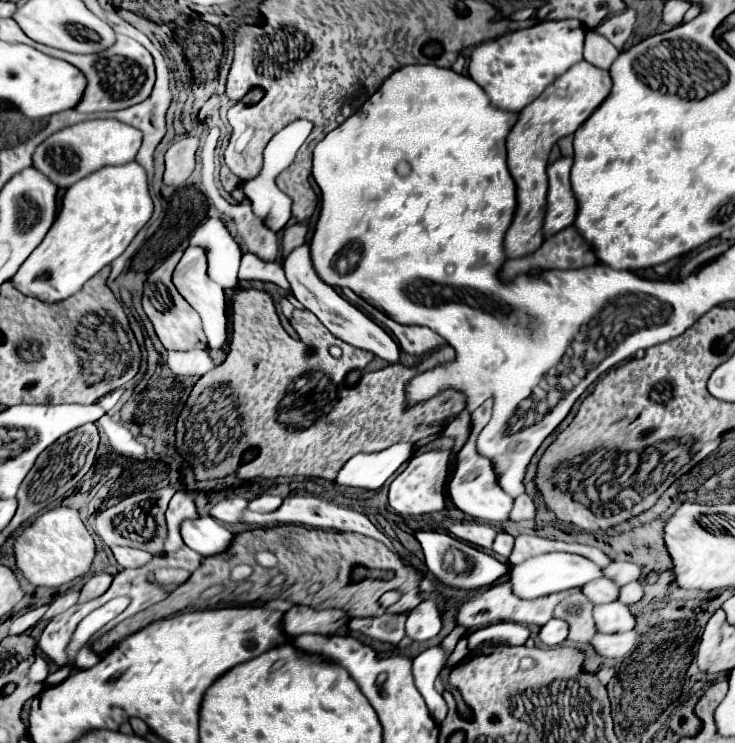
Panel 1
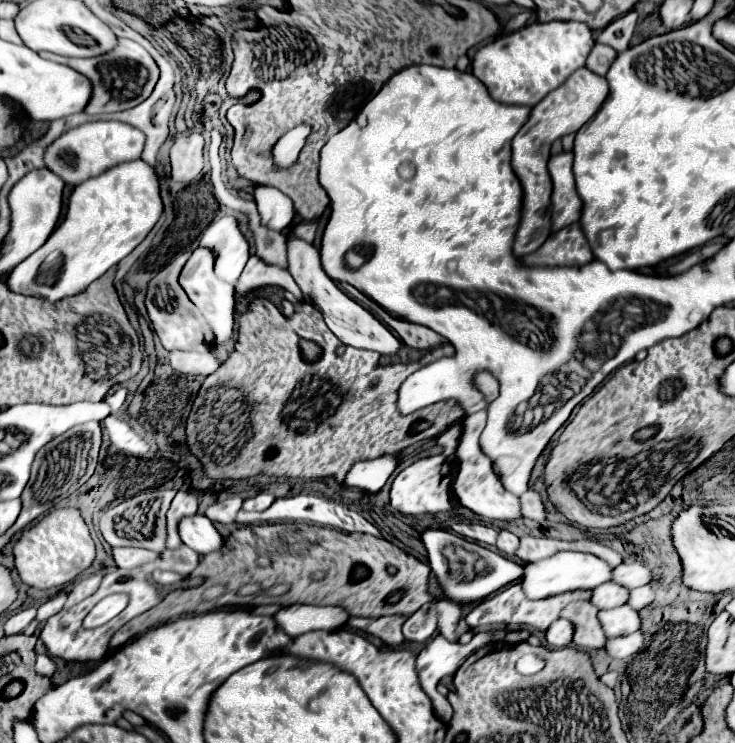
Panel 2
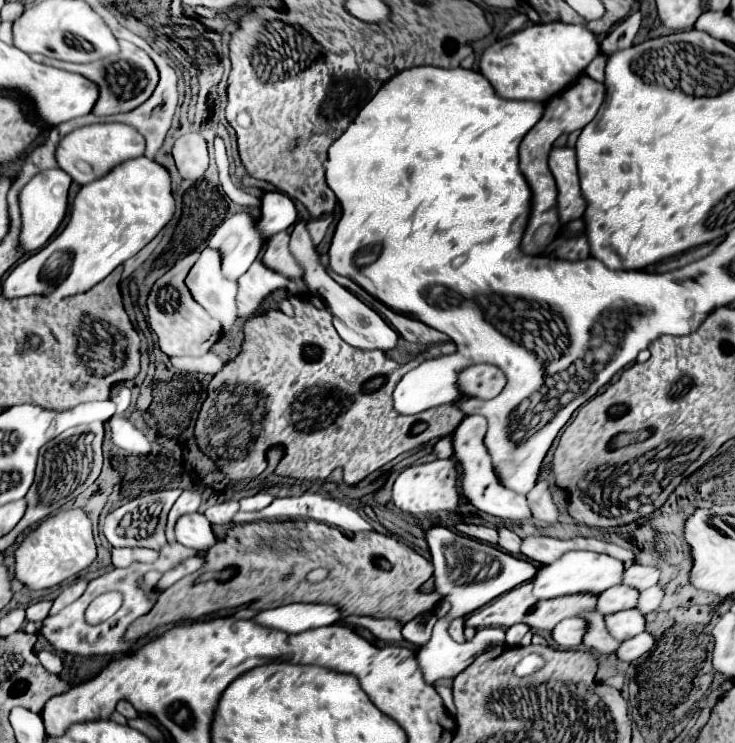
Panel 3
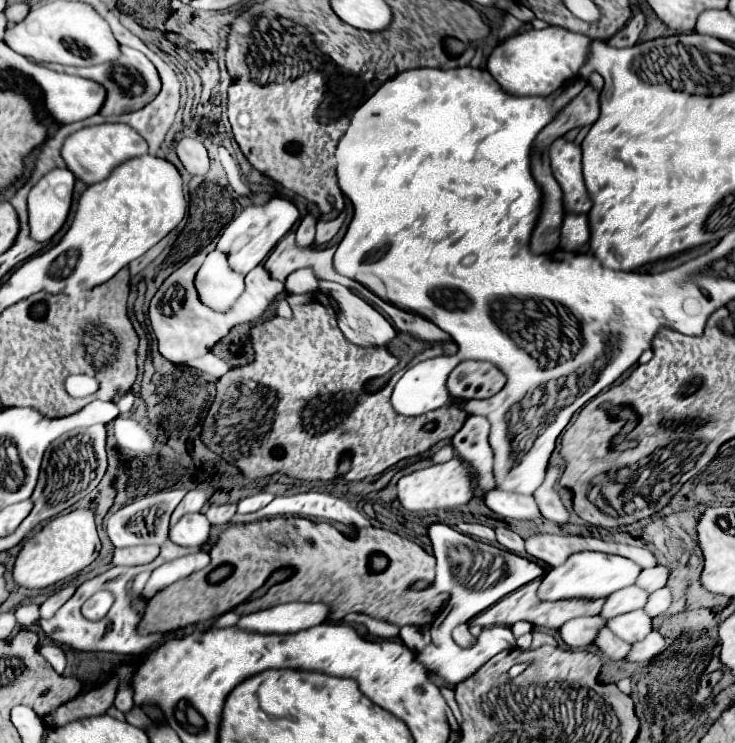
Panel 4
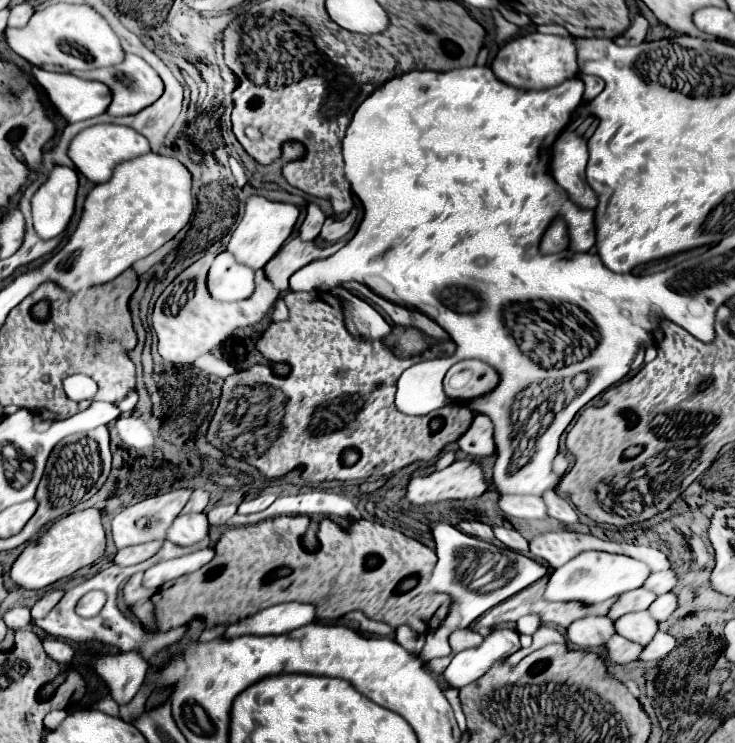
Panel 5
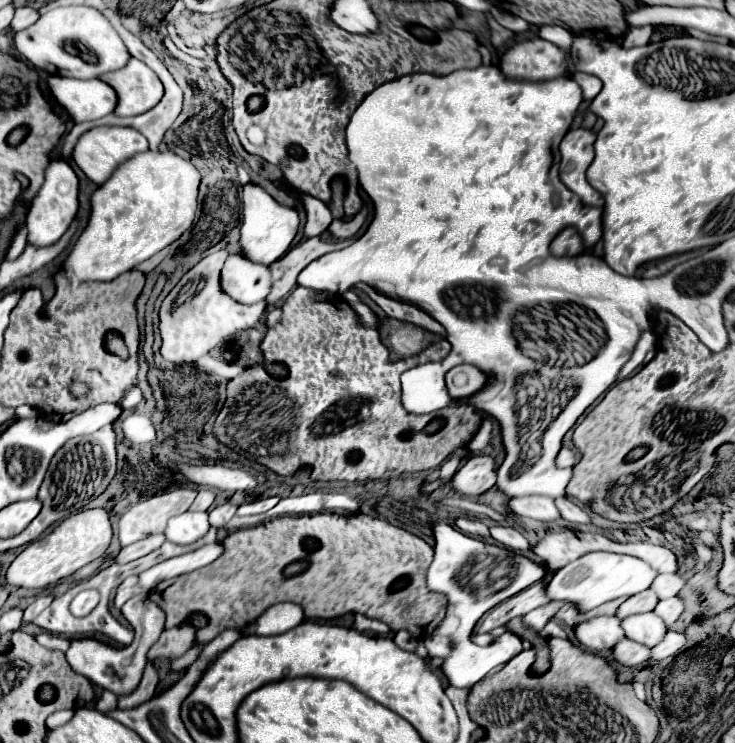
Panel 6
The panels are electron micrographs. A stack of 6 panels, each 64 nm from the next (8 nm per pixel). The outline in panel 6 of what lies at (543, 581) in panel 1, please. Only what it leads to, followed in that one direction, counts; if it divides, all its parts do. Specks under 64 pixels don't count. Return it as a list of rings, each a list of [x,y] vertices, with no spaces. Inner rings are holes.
[[[590,552],[570,562],[568,566],[556,570],[546,588],[546,596],[552,600],[560,600],[560,598],[570,600],[586,614],[614,598],[620,598],[620,596],[630,598],[638,592],[648,590],[656,580],[656,576],[658,572],[640,558],[632,558],[624,554],[608,554],[608,552]]]

